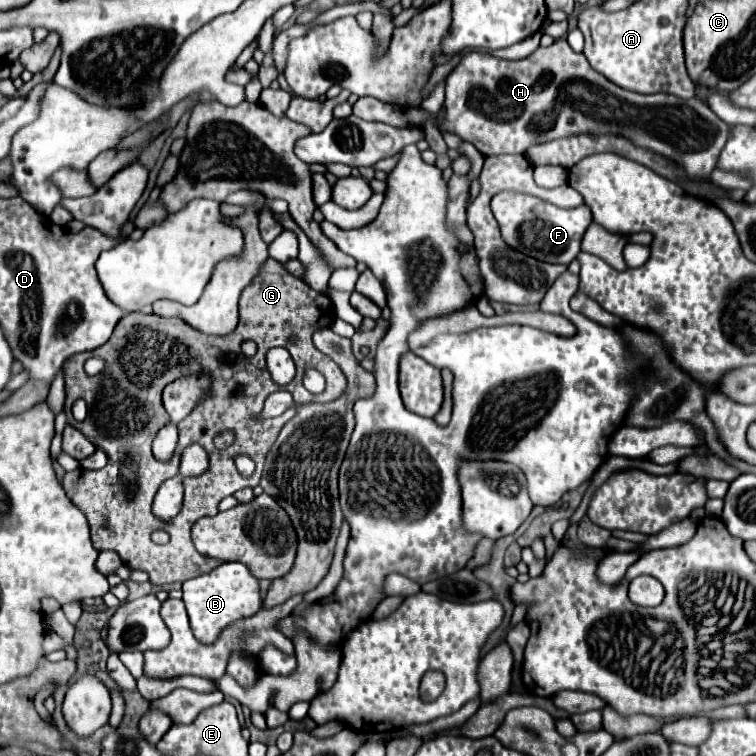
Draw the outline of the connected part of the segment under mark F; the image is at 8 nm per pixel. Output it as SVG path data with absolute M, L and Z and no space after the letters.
M502 191L492 197L492 213L500 225L502 239L508 247L522 251L538 261L546 263L564 263L568 265L580 253L580 241L588 223L592 221L592 211L588 205L574 209L560 209L552 203L546 203L534 195Z

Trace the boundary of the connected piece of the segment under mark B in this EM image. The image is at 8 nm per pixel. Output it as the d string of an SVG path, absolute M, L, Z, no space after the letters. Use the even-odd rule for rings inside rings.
M240 561L222 563L220 567L212 569L210 573L184 581L182 601L186 603L194 637L200 643L214 643L226 627L230 627L232 623L240 621L240 619L248 619L262 609L260 581Z

